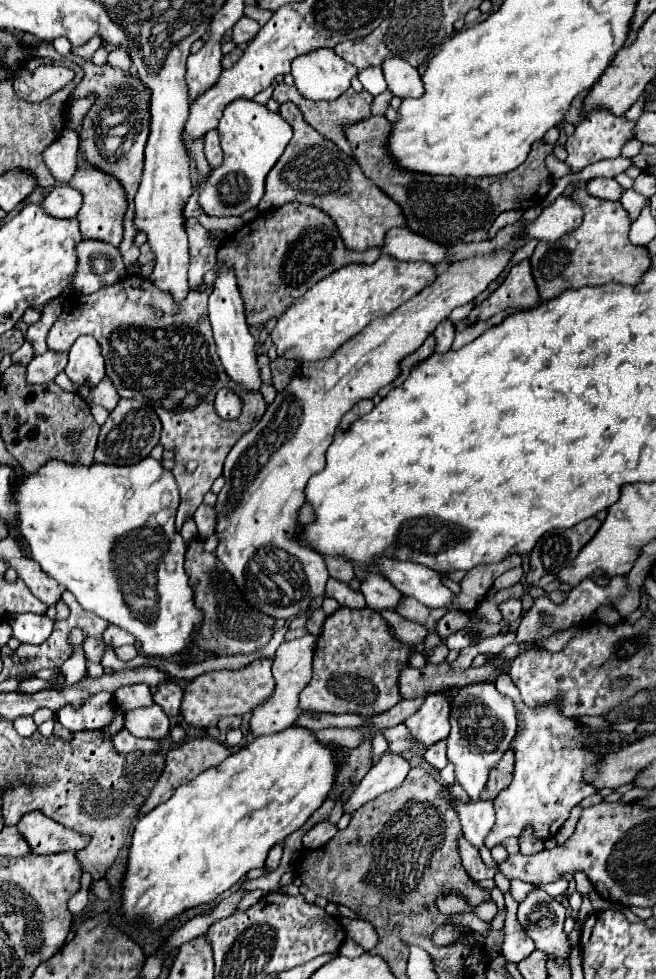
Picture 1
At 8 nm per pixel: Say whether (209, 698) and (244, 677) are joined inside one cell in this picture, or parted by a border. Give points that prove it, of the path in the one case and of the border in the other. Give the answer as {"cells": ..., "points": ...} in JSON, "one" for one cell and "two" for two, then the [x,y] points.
{"cells":"one","points":[[227,684]]}

